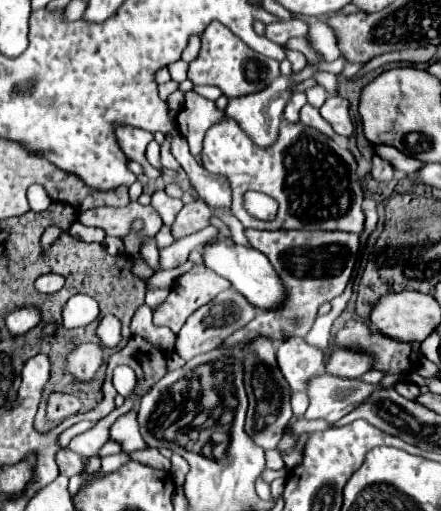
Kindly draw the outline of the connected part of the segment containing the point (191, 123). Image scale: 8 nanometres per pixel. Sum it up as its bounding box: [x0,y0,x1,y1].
[177,91,225,157]

